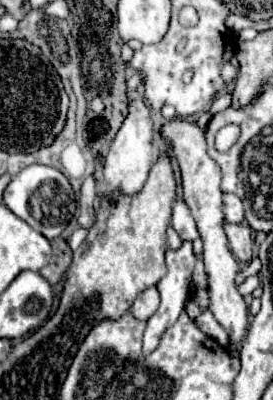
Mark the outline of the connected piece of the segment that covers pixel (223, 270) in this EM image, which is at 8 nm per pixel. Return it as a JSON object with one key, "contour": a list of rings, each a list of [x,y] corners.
{"contour":[[[175,119],[159,129],[163,141],[175,155],[179,167],[181,167],[181,181],[183,181],[183,197],[197,221],[199,235],[203,239],[203,261],[205,261],[205,271],[209,275],[209,309],[213,317],[221,323],[221,327],[227,331],[229,342],[225,346],[228,352],[237,349],[241,340],[245,337],[248,329],[248,307],[243,301],[243,297],[237,293],[235,287],[235,273],[237,273],[237,261],[233,253],[227,249],[227,237],[225,231],[221,229],[223,223],[223,211],[221,211],[221,169],[217,163],[209,157],[207,153],[207,143],[205,143],[205,133],[203,129],[189,121],[189,119]]]}

